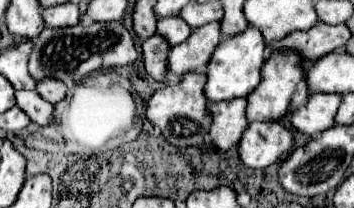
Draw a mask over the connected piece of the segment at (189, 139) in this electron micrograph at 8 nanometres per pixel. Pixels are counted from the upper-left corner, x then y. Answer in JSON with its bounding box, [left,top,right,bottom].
[147,73,211,147]

